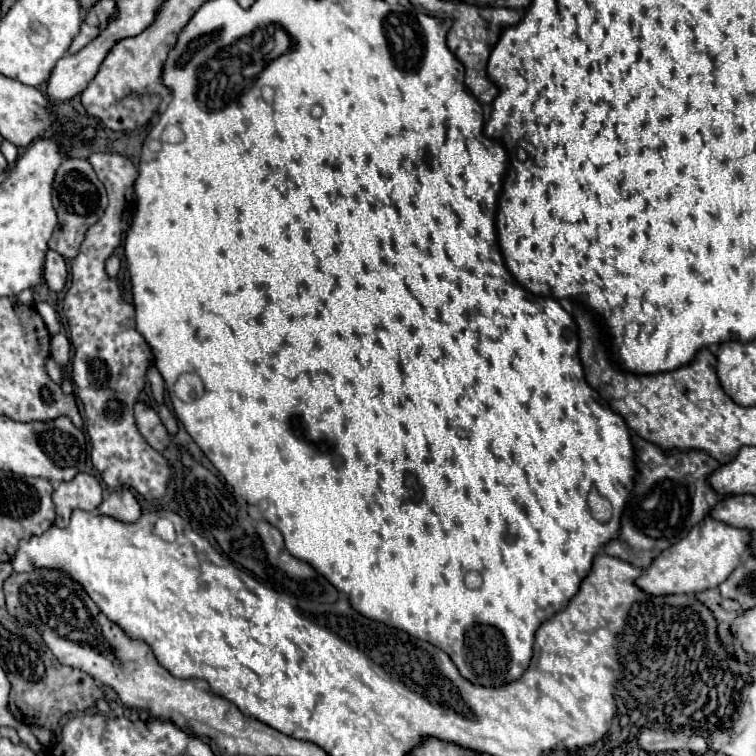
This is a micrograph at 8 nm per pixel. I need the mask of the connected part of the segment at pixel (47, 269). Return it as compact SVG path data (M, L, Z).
M48 251L44 263L44 281L48 289L60 293L66 287L66 279L68 279L68 267L64 257L58 255L56 251Z

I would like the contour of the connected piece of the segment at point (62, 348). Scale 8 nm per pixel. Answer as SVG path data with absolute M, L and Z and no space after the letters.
M58 333L50 339L50 357L60 365L62 369L62 383L66 385L64 393L72 393L72 383L66 375L66 365L68 365L68 359L70 359L70 341L66 337L66 333Z

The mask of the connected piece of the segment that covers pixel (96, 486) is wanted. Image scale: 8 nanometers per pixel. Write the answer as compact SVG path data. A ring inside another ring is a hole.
M78 473L72 481L62 481L52 493L56 505L56 527L66 527L74 509L94 511L102 503L102 487L96 477Z

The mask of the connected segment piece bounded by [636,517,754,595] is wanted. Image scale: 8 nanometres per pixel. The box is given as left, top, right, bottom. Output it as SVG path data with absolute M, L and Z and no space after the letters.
M712 517L702 519L690 535L678 541L674 547L666 549L654 563L636 579L636 585L650 595L670 595L670 593L700 593L704 589L718 587L728 575L738 567L742 555L748 551L754 533L750 529L738 529L716 521Z

